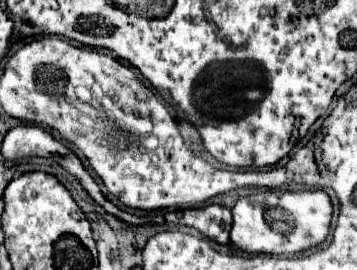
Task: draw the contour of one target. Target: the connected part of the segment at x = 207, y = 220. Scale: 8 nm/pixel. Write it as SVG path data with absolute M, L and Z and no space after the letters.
M210 204L206 208L188 208L182 212L182 222L190 228L200 230L202 234L216 240L218 244L230 242L232 214L224 206Z

